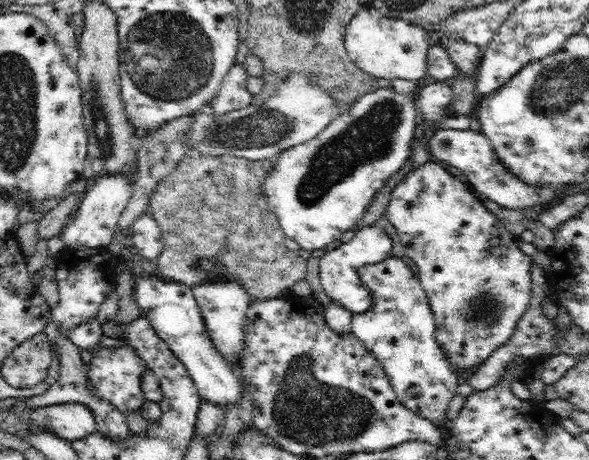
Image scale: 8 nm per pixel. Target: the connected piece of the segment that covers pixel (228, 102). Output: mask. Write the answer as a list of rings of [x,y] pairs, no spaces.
[[[235,63],[224,76],[219,92],[206,109],[213,115],[224,115],[228,112],[247,108],[251,105],[253,95],[247,89],[247,71],[243,63]]]

